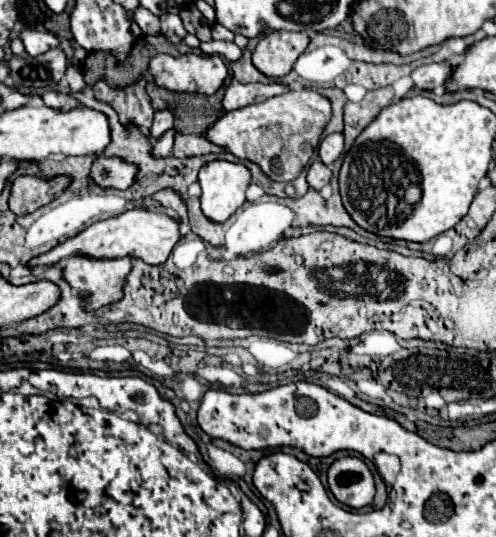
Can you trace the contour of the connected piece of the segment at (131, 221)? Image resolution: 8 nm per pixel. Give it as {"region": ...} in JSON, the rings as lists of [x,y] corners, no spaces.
{"region":[[[133,208],[133,210],[125,210],[119,216],[93,222],[91,226],[87,226],[77,236],[65,240],[63,244],[55,246],[49,252],[33,258],[29,264],[31,266],[49,266],[53,262],[59,262],[59,260],[71,256],[71,254],[85,254],[85,256],[95,256],[95,258],[131,256],[131,258],[141,258],[147,264],[159,266],[159,264],[167,262],[169,254],[173,252],[175,244],[181,238],[183,238],[183,234],[179,232],[179,220],[175,220],[175,218],[167,216],[167,214],[161,214],[161,212]]]}

